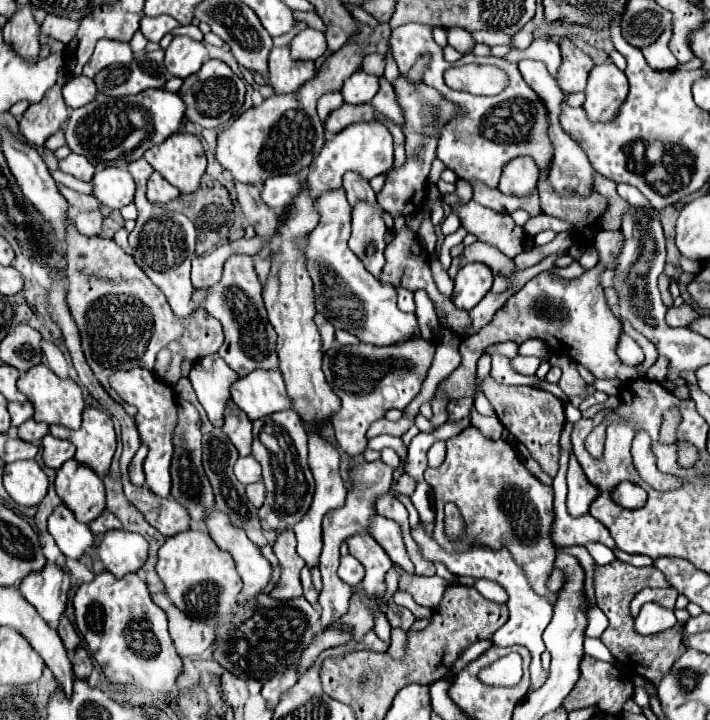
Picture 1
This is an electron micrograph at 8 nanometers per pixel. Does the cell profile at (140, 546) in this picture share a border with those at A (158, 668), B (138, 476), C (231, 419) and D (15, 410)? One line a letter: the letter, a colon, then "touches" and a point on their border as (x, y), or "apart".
A: touches (121, 576)
B: apart
C: apart
D: apart

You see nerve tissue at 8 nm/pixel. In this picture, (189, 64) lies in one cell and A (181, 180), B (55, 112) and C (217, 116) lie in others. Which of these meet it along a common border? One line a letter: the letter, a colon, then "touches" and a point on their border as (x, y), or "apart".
A: apart
B: apart
C: touches (197, 70)

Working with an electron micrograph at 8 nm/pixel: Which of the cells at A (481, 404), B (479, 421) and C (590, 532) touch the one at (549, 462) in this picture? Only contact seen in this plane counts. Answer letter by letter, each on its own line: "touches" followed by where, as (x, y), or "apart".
A: touches (487, 400)
B: touches (499, 420)
C: touches (558, 463)

